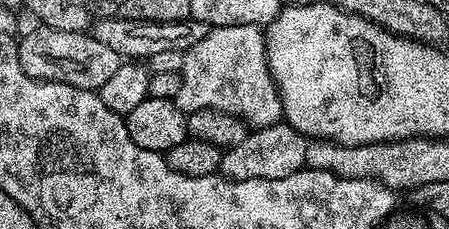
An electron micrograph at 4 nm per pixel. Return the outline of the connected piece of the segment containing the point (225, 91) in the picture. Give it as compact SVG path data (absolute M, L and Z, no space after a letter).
M253 23L211 28L198 45L184 52L184 67L179 73L180 88L174 101L186 113L218 109L237 115L252 129L281 122L284 107L268 68L266 35Z

